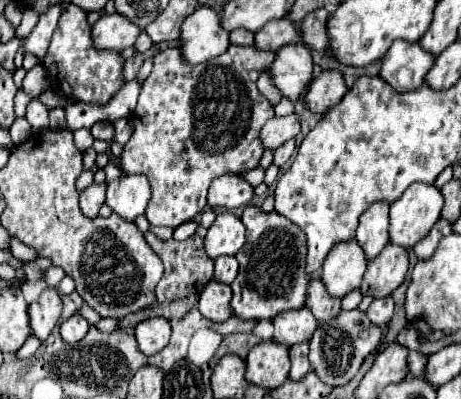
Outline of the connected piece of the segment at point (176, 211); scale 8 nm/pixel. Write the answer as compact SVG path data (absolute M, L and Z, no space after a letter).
M229 46L227 52L203 62L203 64L197 64L197 66L191 66L185 62L183 54L179 48L167 48L159 54L155 54L153 58L153 72L147 76L143 88L141 88L141 94L139 94L139 102L137 102L137 108L135 112L131 114L131 122L133 122L133 134L129 138L129 142L125 144L125 150L123 150L123 156L121 156L121 168L125 170L125 174L145 174L149 184L151 184L151 200L149 200L149 206L145 210L145 216L147 220L151 222L151 226L171 226L171 228L177 228L179 224L187 222L187 220L195 220L203 208L207 206L207 188L211 184L213 178L221 176L221 174L227 174L227 172L243 172L243 170L253 170L259 166L259 160L261 160L261 154L263 154L263 146L261 146L261 140L259 140L259 134L261 134L261 128L263 124L273 118L273 104L257 90L257 78L261 72L265 72L269 68L269 62L273 62L275 58L275 52L261 52L257 50L257 46Z

